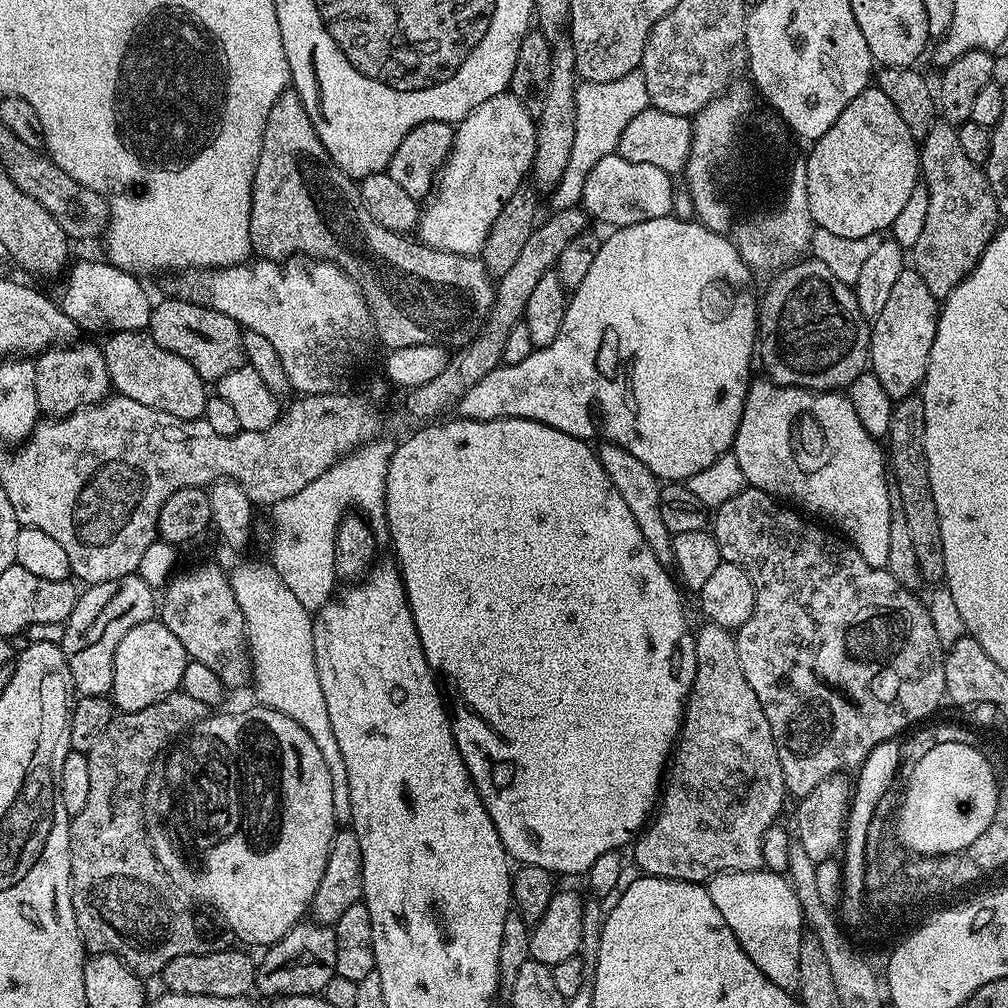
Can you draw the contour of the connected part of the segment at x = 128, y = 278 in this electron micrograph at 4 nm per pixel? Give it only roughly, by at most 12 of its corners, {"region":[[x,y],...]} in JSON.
{"region":[[84,260],[58,303],[79,329],[147,329],[137,275]]}

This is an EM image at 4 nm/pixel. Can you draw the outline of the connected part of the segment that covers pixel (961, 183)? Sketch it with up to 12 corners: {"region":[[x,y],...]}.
{"region":[[953,125],[918,147],[928,205],[910,264],[943,302],[1002,217]]}

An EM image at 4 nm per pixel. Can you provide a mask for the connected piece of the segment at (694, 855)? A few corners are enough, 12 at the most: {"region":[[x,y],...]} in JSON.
{"region":[[729,629],[696,673],[631,859],[707,882],[764,868],[782,762]]}

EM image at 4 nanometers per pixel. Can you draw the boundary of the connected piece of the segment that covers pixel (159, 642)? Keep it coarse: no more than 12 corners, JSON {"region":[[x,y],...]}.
{"region":[[165,624],[134,626],[114,650],[110,699],[146,710],[180,688],[190,657]]}

